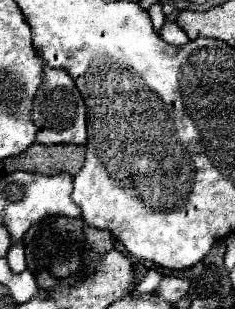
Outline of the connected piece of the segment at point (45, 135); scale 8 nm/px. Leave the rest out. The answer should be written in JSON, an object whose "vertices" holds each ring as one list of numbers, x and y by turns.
{"vertices":[[47,64,43,66,43,82,33,100,31,120,37,126,37,142,43,146,65,144,65,138,69,138,69,144,85,144,87,142,85,104,75,86,75,80,69,74,65,74,65,70,51,68]]}

